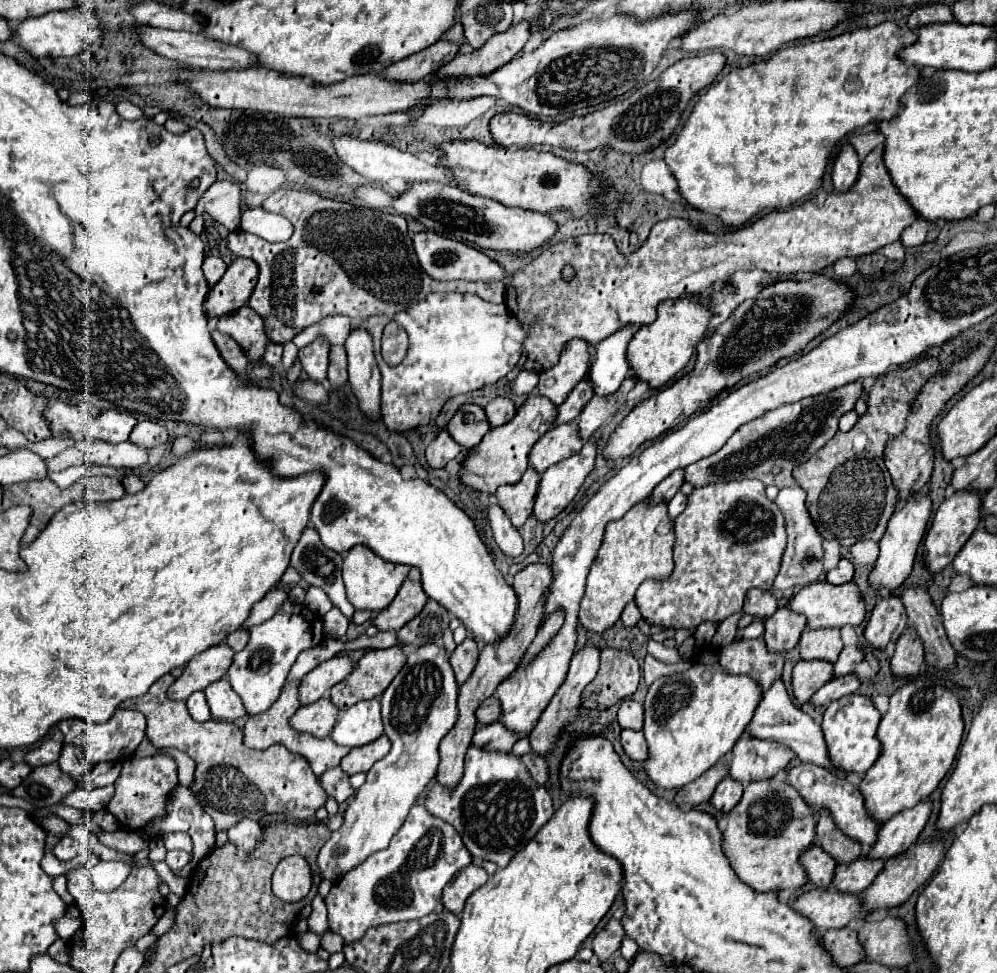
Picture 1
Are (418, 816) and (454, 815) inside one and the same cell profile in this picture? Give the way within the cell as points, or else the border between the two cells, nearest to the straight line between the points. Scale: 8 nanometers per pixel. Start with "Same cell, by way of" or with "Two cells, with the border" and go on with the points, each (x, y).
Two cells, with the border (424, 805), (425, 809), (428, 809), (433, 815), (444, 819), (457, 830), (465, 847), (470, 851), (475, 861)

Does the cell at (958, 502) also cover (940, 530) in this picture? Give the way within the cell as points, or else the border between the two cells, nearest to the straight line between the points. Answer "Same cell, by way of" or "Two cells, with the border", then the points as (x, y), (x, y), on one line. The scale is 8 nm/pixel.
Same cell, by way of (949, 506)

